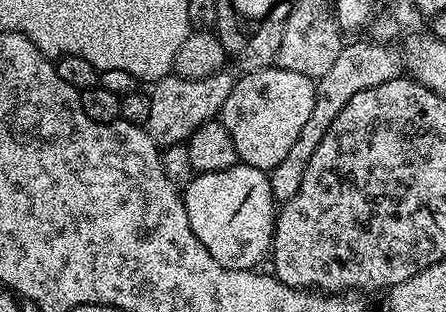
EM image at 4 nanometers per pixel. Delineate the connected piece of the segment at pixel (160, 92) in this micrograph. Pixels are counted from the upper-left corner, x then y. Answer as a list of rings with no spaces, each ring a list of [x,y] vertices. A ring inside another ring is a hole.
[[[227,72],[210,74],[204,78],[180,78],[168,76],[150,87],[151,103],[149,120],[145,127],[156,146],[166,148],[186,143],[201,124],[212,121],[222,111],[229,92],[235,87],[235,78]]]

